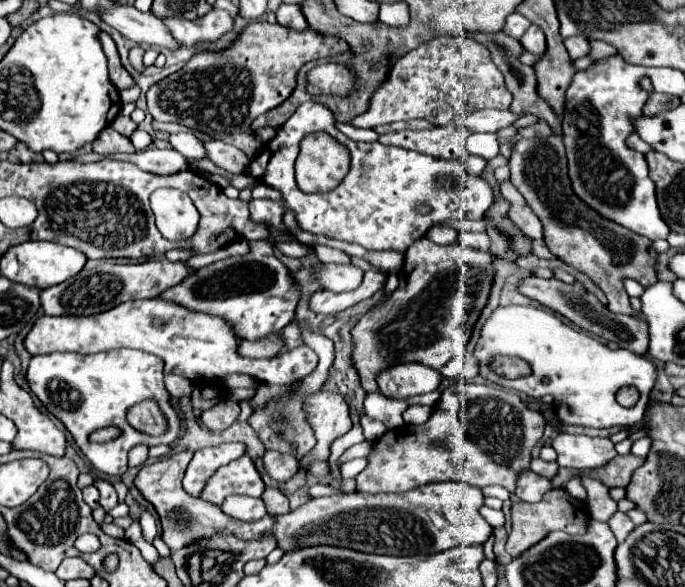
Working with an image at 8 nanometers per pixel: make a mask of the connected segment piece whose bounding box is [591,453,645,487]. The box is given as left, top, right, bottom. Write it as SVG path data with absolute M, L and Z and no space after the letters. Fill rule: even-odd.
M633 453L629 455L619 455L615 457L607 467L603 467L601 471L593 471L591 477L601 479L607 487L627 487L631 481L631 475L637 467L641 467L645 463L643 457L635 457Z

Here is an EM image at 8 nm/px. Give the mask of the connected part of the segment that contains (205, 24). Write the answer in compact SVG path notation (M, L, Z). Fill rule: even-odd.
M211 9L207 15L197 17L193 21L189 19L173 19L173 17L163 17L161 19L165 23L165 27L169 29L169 33L185 45L197 45L199 41L215 41L221 35L225 35L225 31L233 29L233 19L227 11L221 9Z

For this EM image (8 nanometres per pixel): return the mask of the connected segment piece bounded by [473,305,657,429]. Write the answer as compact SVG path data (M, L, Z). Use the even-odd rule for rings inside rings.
M509 305L495 309L495 313L485 321L473 353L479 359L479 371L485 379L533 399L541 399L543 395L551 393L555 397L555 415L563 423L595 429L631 427L641 421L649 403L649 393L657 381L657 367L653 359L647 359L645 355L637 355L627 349L613 351L595 337L565 325L551 311L535 307ZM497 355L521 357L531 365L533 373L529 377L505 379L489 367L491 357ZM625 385L635 385L641 393L637 405L629 409L621 407L615 401L615 393Z

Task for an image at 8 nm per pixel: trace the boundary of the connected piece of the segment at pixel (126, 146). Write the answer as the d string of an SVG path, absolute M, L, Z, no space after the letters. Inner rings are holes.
M107 127L93 141L93 151L99 153L99 155L107 155L107 153L135 153L135 147L131 145L129 137L123 137L113 127Z

